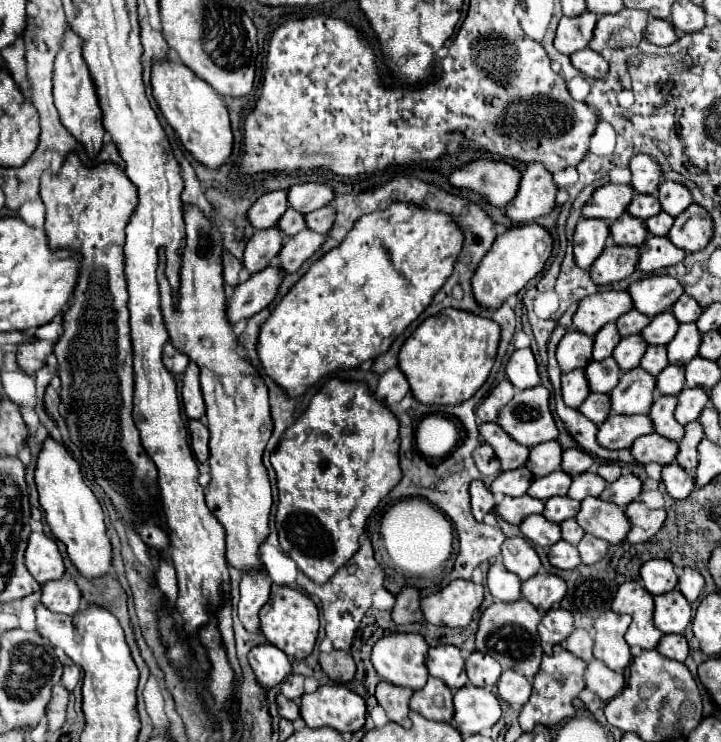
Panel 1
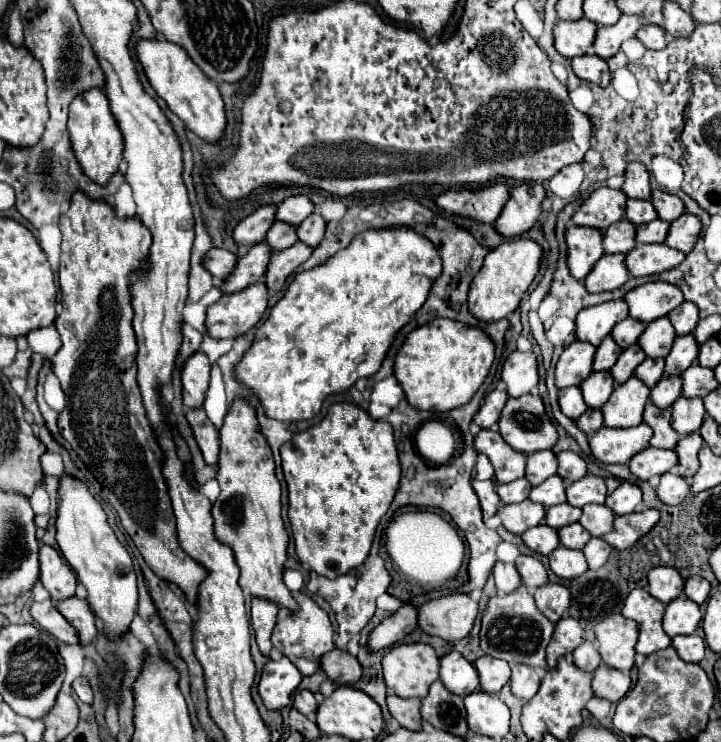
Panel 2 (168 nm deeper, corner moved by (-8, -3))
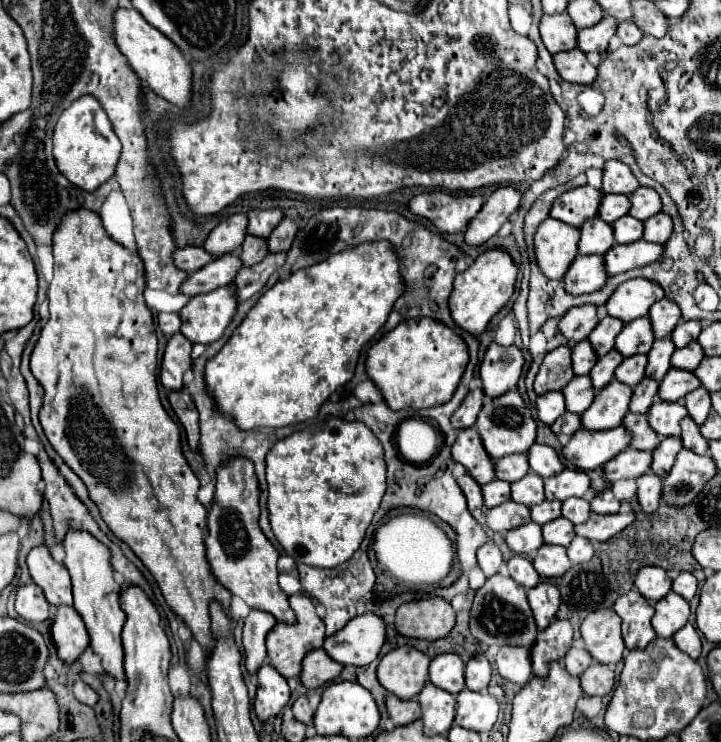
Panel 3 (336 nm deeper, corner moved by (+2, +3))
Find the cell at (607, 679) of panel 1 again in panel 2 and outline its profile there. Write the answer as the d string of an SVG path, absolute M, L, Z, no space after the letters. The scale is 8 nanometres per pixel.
M601 664L593 674L593 692L597 698L605 698L609 702L619 702L631 686L629 674L623 674L607 664Z

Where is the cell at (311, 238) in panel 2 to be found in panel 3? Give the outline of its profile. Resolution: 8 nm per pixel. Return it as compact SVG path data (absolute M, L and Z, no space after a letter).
M283 218L281 224L269 234L269 252L287 252L297 232L299 232L299 226L293 220Z

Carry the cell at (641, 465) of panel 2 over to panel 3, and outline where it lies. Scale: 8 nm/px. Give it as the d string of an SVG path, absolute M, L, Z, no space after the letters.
M627 448L605 464L605 478L609 482L621 480L621 478L639 478L651 470L651 462L653 462L651 452Z

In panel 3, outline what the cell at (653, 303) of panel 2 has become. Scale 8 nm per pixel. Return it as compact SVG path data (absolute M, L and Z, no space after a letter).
M633 278L617 286L605 308L609 316L619 318L627 324L635 318L647 316L649 308L661 298L665 298L665 294L657 282L647 278Z

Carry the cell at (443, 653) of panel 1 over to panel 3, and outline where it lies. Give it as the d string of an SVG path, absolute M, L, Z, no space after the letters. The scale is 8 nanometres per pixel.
M445 652L445 654L439 654L433 658L431 666L429 666L429 680L451 692L451 694L457 694L465 688L465 664L463 660L453 654L453 652Z

